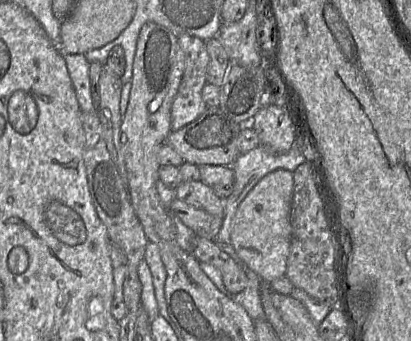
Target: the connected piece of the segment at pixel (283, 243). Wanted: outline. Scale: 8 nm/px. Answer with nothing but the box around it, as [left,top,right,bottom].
[231,169,294,282]

